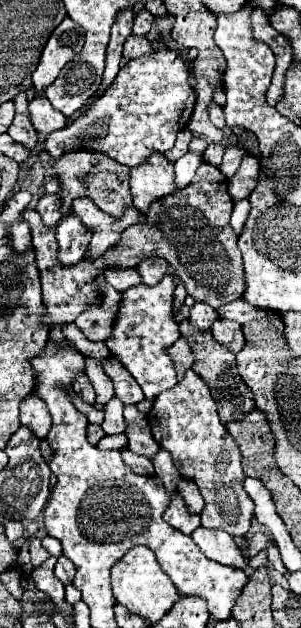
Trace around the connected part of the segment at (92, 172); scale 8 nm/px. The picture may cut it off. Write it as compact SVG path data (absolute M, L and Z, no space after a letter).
M71 152L71 154L63 154L53 170L57 172L57 178L61 180L61 214L67 214L71 210L71 202L75 198L91 198L103 212L111 214L111 216L121 216L125 212L125 208L133 206L133 198L129 192L129 168L117 164L115 160L111 160L105 154L93 154L93 152Z

